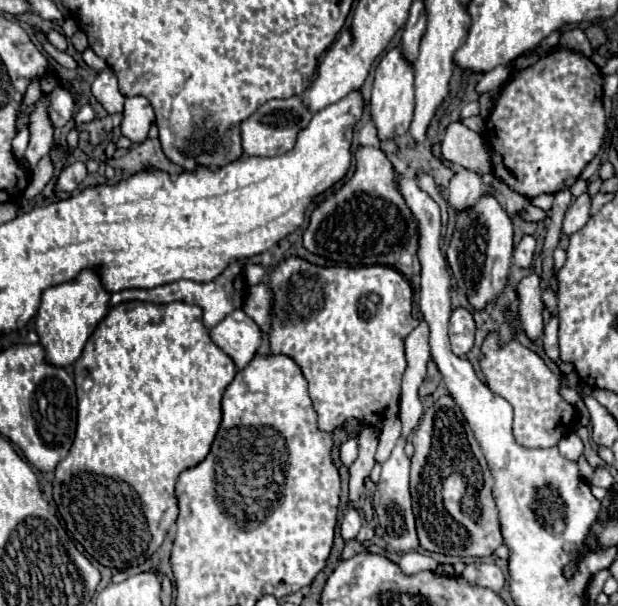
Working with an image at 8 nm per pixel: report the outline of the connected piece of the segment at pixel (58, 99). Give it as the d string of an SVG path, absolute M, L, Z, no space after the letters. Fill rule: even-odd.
M56 87L52 93L50 93L50 119L54 123L54 127L64 127L66 123L72 121L72 115L74 115L74 99L70 95L70 91L66 87Z

